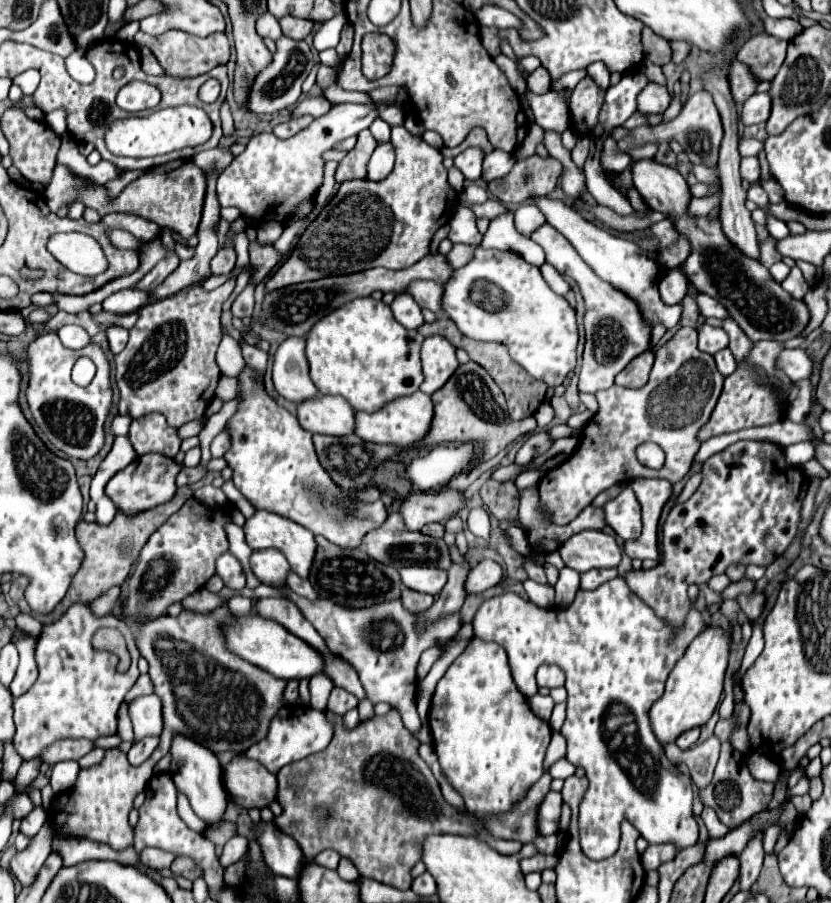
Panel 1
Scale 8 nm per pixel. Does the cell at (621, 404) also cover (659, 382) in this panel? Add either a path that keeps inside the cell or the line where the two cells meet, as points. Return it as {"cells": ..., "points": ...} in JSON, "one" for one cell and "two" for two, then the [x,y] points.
{"cells":"one","points":[[646,391]]}

